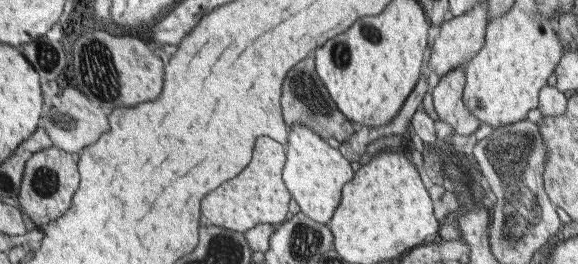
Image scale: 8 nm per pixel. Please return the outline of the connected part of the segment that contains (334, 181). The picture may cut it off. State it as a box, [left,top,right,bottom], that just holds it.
[283,124,354,225]

